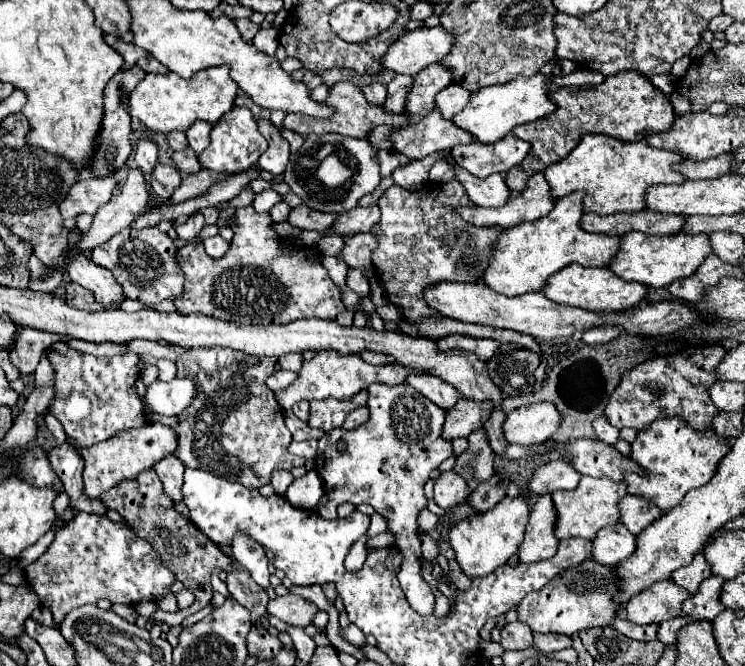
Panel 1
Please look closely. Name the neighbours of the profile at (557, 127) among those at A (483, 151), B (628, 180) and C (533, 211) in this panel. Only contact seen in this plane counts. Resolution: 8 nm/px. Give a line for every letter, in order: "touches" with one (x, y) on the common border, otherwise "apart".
A: touches (525, 155)
B: touches (596, 133)
C: touches (527, 181)

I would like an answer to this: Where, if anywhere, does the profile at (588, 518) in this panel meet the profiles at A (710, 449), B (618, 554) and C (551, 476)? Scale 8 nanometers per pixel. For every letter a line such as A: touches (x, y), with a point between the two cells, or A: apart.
A: touches (625, 487)
B: touches (603, 527)
C: touches (567, 489)

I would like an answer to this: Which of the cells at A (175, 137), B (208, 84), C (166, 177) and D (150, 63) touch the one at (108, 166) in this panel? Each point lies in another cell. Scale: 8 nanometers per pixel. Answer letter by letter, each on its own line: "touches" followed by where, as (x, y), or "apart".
A: apart
B: touches (136, 84)
C: apart
D: touches (140, 68)

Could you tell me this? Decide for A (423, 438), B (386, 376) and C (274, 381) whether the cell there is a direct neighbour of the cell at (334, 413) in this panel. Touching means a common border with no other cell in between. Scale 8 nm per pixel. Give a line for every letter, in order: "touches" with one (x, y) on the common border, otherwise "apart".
A: touches (368, 396)
B: touches (336, 398)
C: apart

